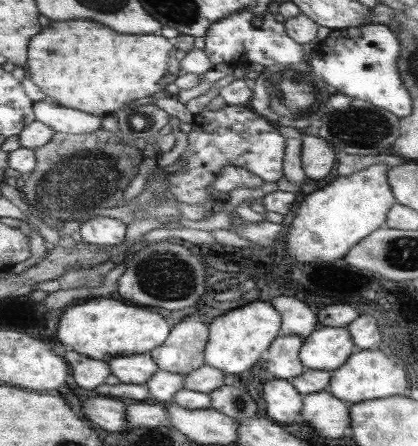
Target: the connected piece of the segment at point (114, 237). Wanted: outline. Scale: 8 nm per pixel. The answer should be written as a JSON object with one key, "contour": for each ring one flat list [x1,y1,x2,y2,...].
{"contour":[[99,216,81,224,79,232,89,244,122,245,127,237,127,224,113,217]]}

